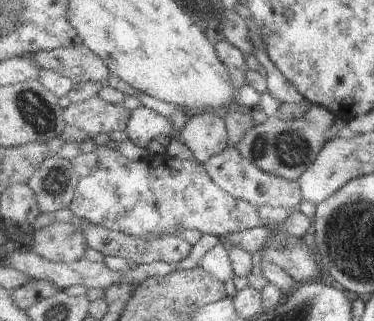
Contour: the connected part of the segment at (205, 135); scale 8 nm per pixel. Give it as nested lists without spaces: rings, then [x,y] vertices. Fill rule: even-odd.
[[[196,112],[191,114],[180,141],[191,150],[196,161],[205,164],[230,146],[227,123],[218,112]]]

